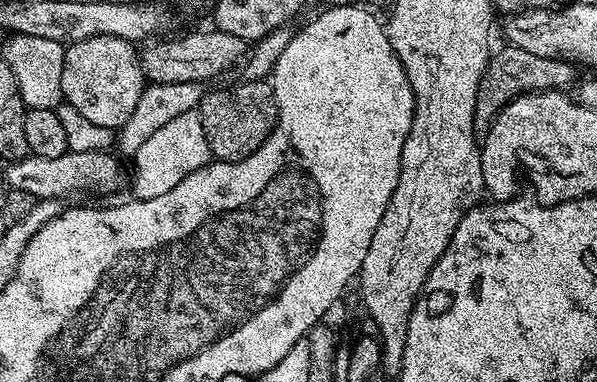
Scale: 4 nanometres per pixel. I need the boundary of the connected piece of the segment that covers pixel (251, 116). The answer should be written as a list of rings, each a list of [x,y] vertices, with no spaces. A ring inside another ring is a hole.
[[[244,78],[241,81],[241,84],[232,84],[229,88],[205,91],[198,109],[211,155],[226,162],[250,158],[250,154],[258,151],[276,128],[278,106],[271,83],[267,79]]]

